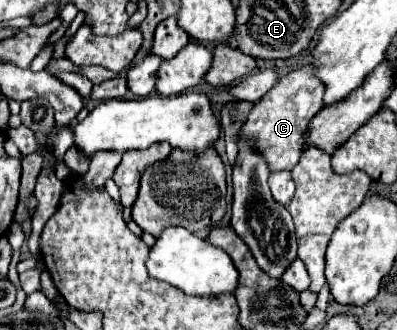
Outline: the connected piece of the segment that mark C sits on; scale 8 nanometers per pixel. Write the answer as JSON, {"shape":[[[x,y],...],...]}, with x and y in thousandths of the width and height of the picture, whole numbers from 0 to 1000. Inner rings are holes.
{"shape":[[[786,191],[761,197],[730,221],[720,221],[630,336],[625,367],[615,373],[605,415],[640,415],[645,445],[670,470],[670,488],[680,500],[680,518],[720,512],[730,518],[771,433],[771,403],[781,385],[781,367],[791,348],[816,324],[816,252],[796,233],[796,209]]]}

